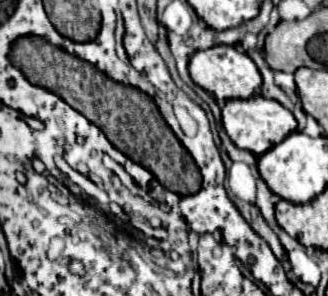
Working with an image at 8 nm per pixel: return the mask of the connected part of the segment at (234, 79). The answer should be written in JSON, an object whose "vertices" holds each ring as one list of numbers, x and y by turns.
{"vertices":[[218,45,206,51,196,51,190,57,188,69,190,69,192,81,200,85,202,89,206,89,208,93,212,93,218,101,250,99,260,91,260,85,262,85,262,75,258,67,254,65,254,61,246,53,238,53,234,47,228,47,228,45]]}

